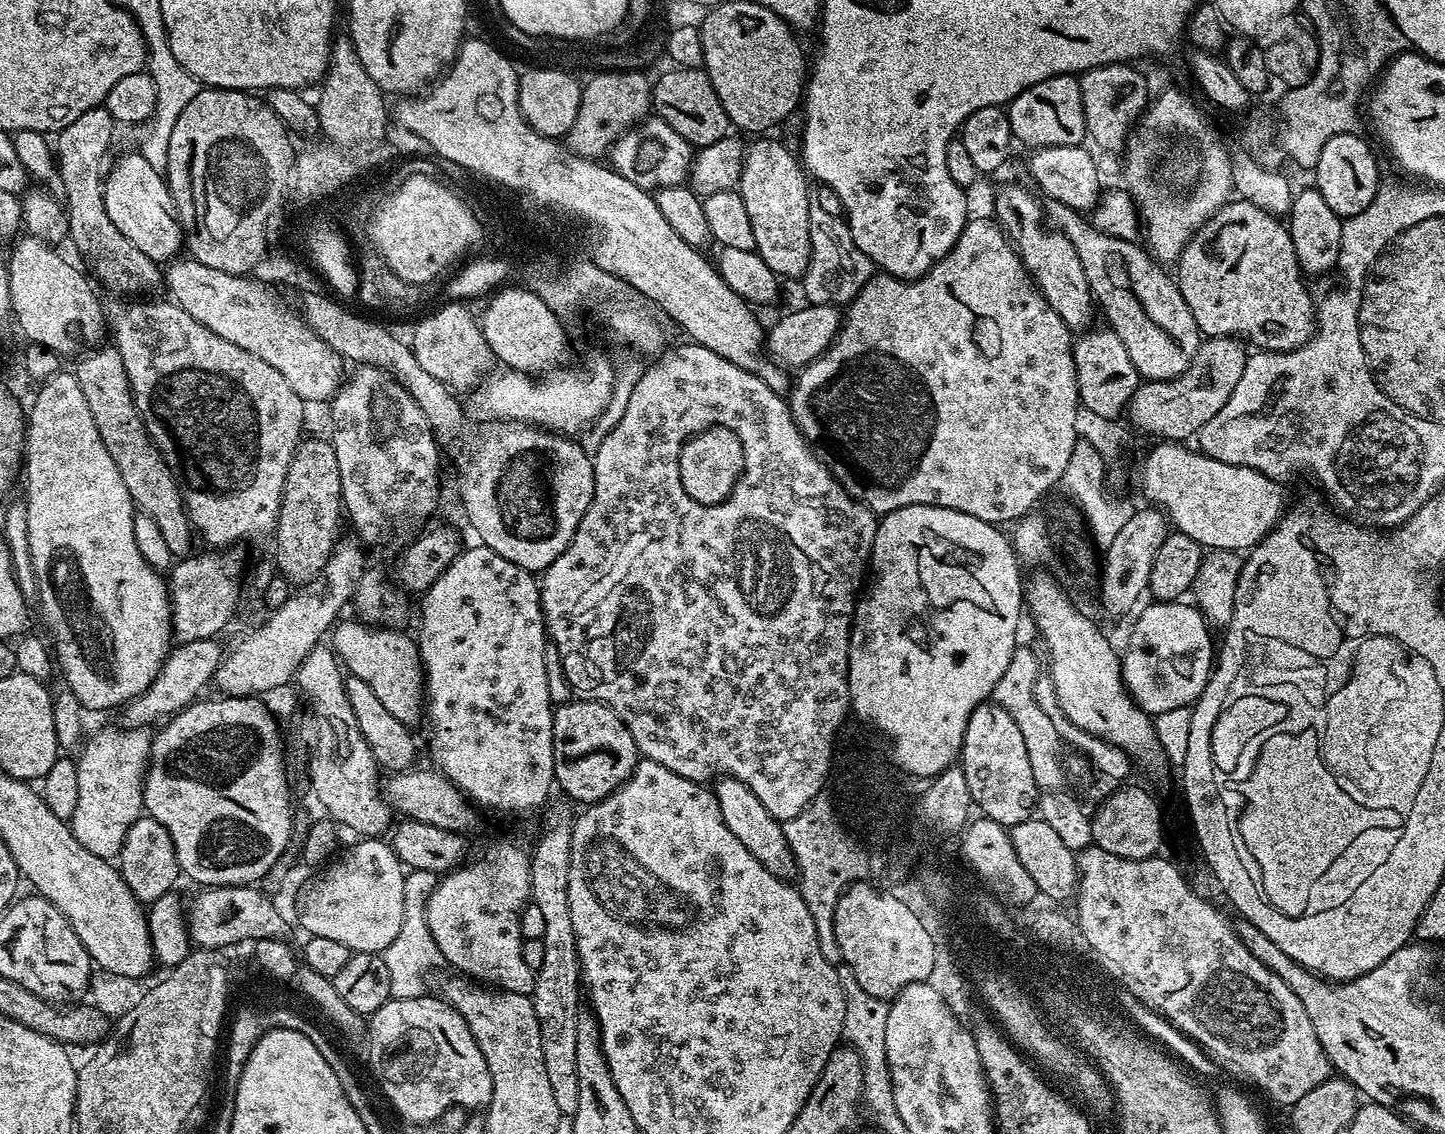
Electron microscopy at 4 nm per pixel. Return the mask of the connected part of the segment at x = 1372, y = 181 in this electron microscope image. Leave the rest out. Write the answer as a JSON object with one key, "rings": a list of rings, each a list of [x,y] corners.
{"rings":[[[1359,131],[1343,132],[1328,137],[1326,146],[1318,154],[1314,162],[1316,168],[1315,188],[1320,191],[1322,198],[1342,218],[1361,216],[1374,202],[1376,191],[1380,188],[1380,164],[1372,153],[1372,148],[1360,137]]]}

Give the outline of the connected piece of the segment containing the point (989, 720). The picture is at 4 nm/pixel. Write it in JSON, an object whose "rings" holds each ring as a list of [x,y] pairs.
{"rings":[[[985,702],[973,710],[966,726],[964,744],[960,747],[958,764],[966,774],[973,805],[981,808],[987,819],[1005,826],[1033,819],[1038,804],[1034,770],[1026,752],[1026,741],[1014,718],[1010,718],[1002,706]]]}

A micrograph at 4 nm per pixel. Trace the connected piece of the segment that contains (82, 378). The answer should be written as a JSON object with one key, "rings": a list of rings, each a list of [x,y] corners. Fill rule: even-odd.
{"rings":[[[115,346],[104,347],[93,347],[84,357],[81,355],[75,361],[76,381],[78,386],[82,386],[82,394],[90,406],[90,414],[94,414],[94,426],[98,426],[102,442],[106,442],[106,450],[110,450],[110,458],[114,458],[114,466],[118,466],[118,474],[122,474],[126,490],[130,490],[133,505],[143,515],[158,522],[158,530],[162,530],[162,538],[166,538],[166,546],[170,546],[173,557],[187,557],[193,551],[194,529],[184,511],[179,483],[148,433],[144,431],[144,423],[140,421],[136,406],[132,403],[130,382],[118,350]]]}

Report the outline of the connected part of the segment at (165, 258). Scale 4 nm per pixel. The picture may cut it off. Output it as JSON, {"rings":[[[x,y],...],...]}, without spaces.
{"rings":[[[132,150],[114,160],[111,161],[104,177],[104,201],[106,214],[110,214],[110,222],[114,222],[114,226],[118,226],[118,231],[125,238],[130,238],[130,242],[134,242],[134,246],[138,246],[138,250],[142,250],[146,258],[157,262],[168,262],[179,257],[185,247],[184,231],[180,219],[176,217],[174,198],[168,189],[167,179],[161,172],[154,170],[154,166],[150,166],[150,162],[146,162],[146,158],[142,158],[139,151]]]}

